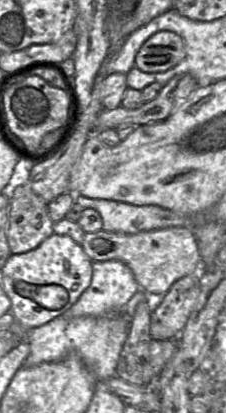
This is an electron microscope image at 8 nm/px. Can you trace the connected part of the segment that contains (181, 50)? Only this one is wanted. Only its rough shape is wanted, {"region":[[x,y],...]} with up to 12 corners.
{"region":[[163,30],[135,56],[146,73],[166,71],[185,56],[185,42]]}

